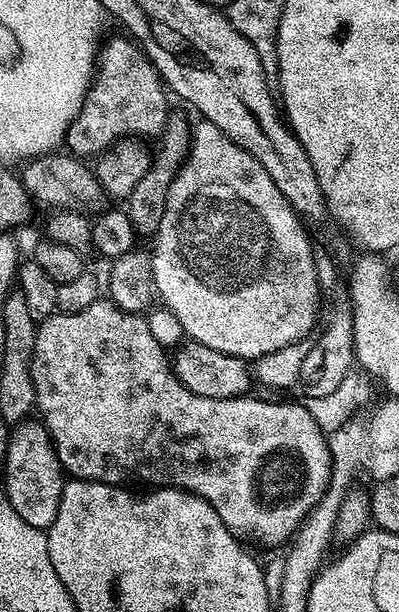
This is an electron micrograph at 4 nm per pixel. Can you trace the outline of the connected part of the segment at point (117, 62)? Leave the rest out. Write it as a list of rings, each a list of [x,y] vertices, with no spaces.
[[[120,36],[100,46],[91,88],[81,112],[69,124],[68,152],[81,159],[100,155],[122,139],[160,138],[171,112],[166,86],[149,56],[136,41]]]

